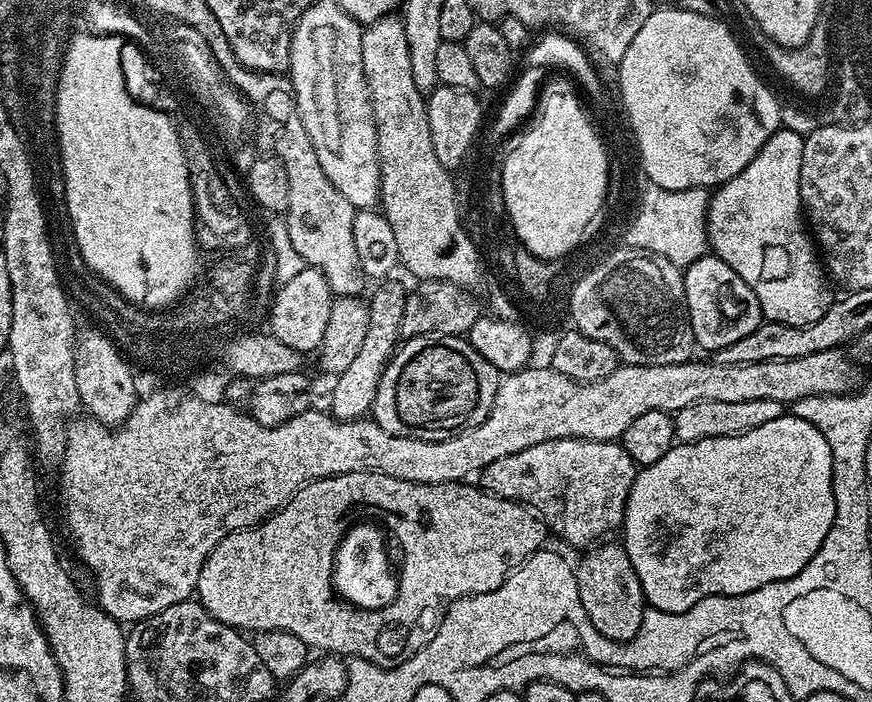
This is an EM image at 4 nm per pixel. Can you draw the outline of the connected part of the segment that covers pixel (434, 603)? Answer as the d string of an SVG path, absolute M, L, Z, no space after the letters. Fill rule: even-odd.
M351 472L341 476L327 476L321 480L311 480L310 483L299 488L290 499L272 513L268 519L260 524L255 524L252 528L242 528L238 532L230 533L206 558L202 566L202 574L198 574L195 595L200 601L200 605L208 611L209 616L213 616L218 622L228 624L232 628L238 628L248 634L265 632L266 630L286 630L308 645L309 649L315 650L320 654L331 654L341 658L351 658L361 656L364 660L369 660L372 664L377 664L380 668L391 668L400 664L404 660L409 660L430 638L435 634L436 627L440 624L440 618L447 605L453 600L460 600L463 596L477 596L498 590L502 582L510 573L521 564L545 547L544 532L546 524L543 519L533 509L516 503L515 500L507 500L501 496L496 496L492 492L485 492L483 487L477 486L472 482L457 482L455 484L419 484L418 482L406 482L402 478L390 478L390 474L378 474L377 472ZM354 521L371 521L383 526L389 533L396 535L396 540L400 543L400 552L404 555L404 565L398 568L399 588L397 596L384 609L374 609L368 611L362 608L355 608L351 604L345 603L337 596L332 587L332 560L335 558L336 548L340 540L347 534Z

